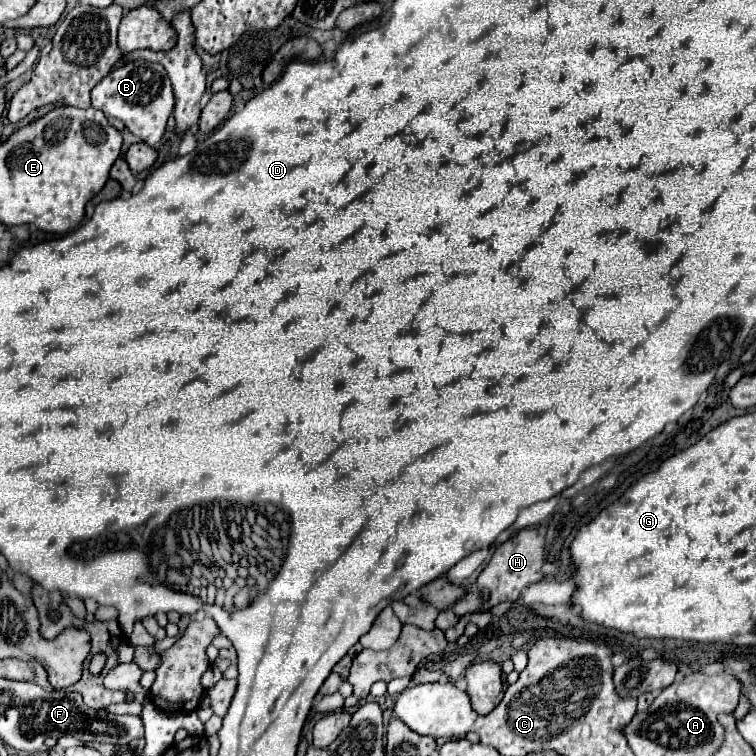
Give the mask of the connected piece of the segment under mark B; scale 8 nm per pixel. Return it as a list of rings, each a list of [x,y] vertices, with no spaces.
[[[148,60],[128,62],[122,66],[116,66],[108,76],[104,76],[96,84],[96,88],[92,90],[92,106],[96,110],[102,110],[108,118],[112,116],[112,118],[122,120],[134,136],[154,146],[160,142],[168,116],[174,108],[172,84],[162,64],[148,62]]]

